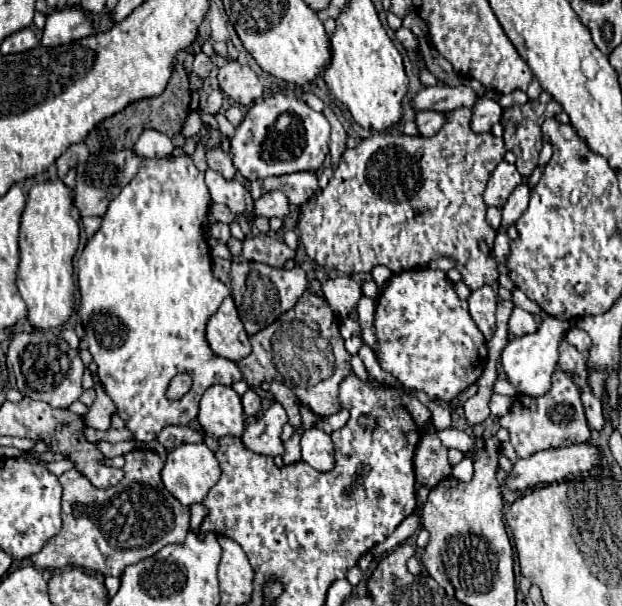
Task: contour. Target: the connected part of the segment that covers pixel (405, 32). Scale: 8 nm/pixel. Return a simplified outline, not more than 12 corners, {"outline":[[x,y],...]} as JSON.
{"outline":[[401,27],[397,39],[405,49],[419,51],[419,37]]}

